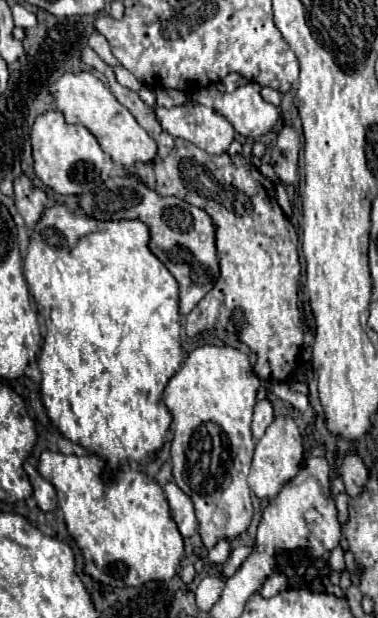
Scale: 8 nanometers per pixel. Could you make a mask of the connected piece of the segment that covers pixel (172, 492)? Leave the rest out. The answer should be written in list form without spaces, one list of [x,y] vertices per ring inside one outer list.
[[[174,482],[164,486],[164,494],[166,494],[168,506],[170,506],[170,512],[172,512],[172,520],[176,522],[180,534],[184,538],[190,538],[198,528],[198,520],[194,516],[192,500]]]

